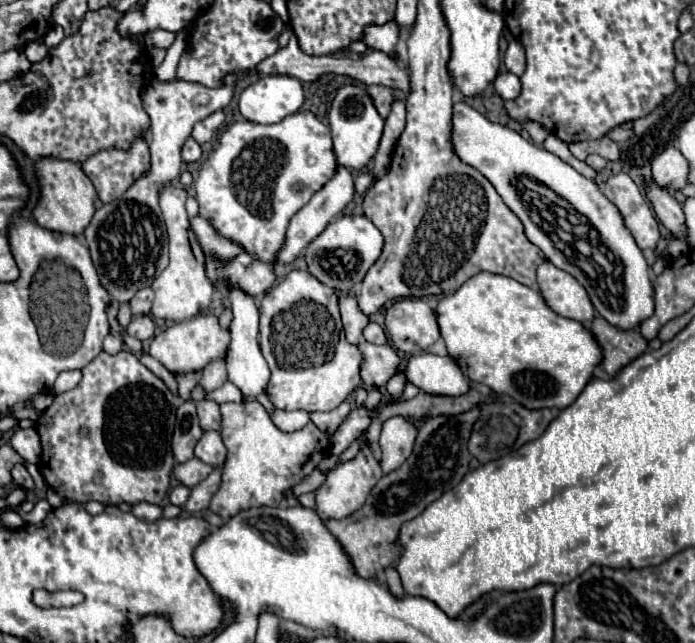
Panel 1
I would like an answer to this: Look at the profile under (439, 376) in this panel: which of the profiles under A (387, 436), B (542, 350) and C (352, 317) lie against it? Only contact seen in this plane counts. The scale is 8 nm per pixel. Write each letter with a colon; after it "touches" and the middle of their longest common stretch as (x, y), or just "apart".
A: apart
B: touches (460, 365)
C: apart

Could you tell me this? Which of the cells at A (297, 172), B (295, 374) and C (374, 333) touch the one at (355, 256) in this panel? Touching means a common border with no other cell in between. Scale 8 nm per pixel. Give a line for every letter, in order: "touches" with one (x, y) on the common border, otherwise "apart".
A: apart
B: touches (319, 279)
C: apart

